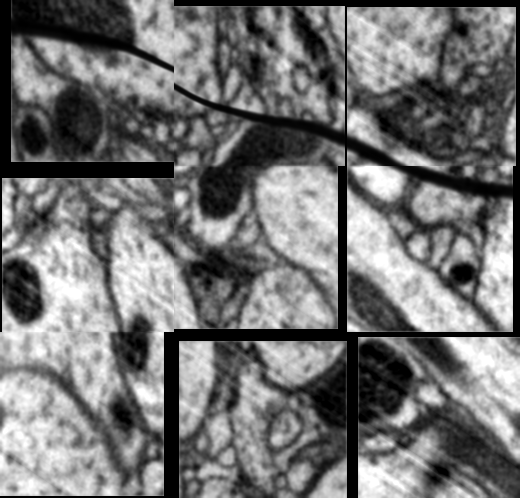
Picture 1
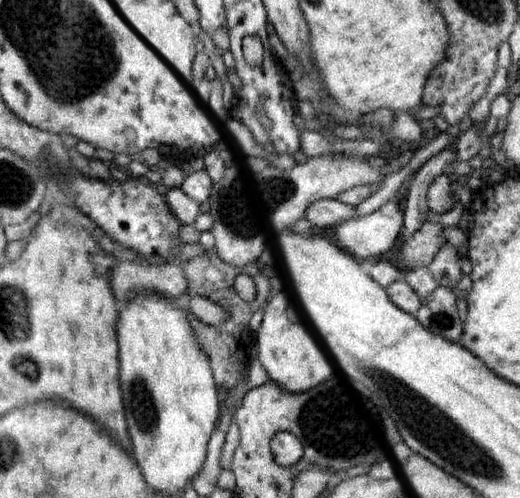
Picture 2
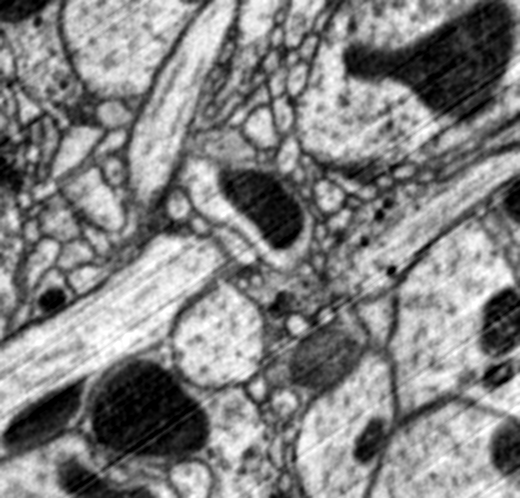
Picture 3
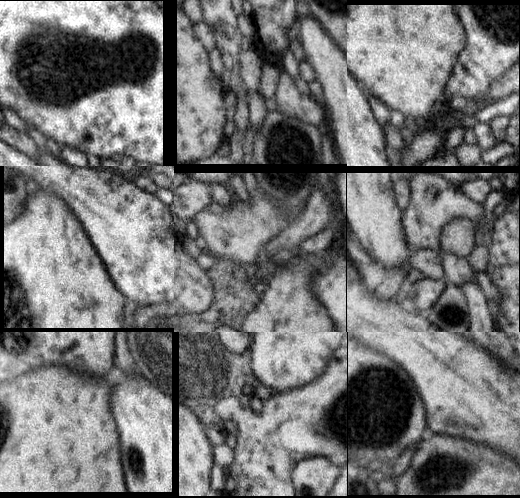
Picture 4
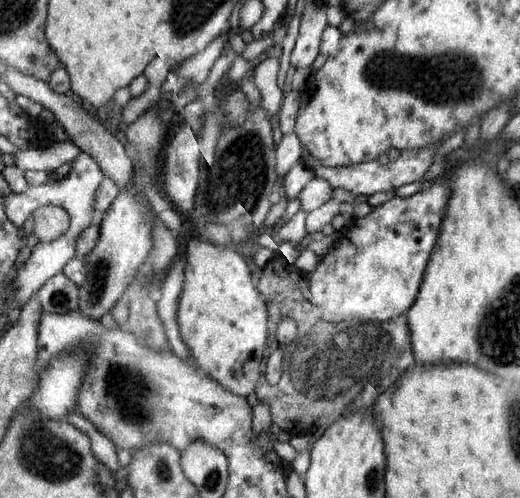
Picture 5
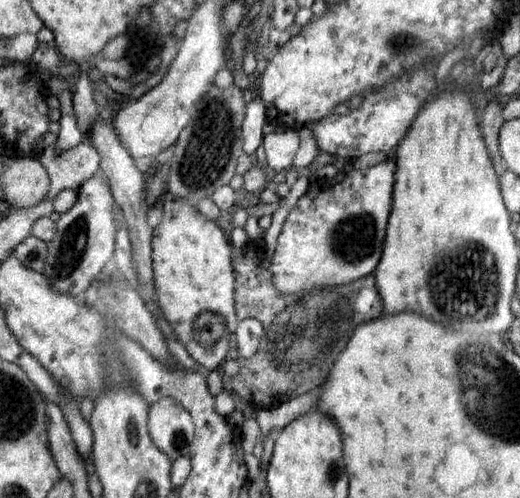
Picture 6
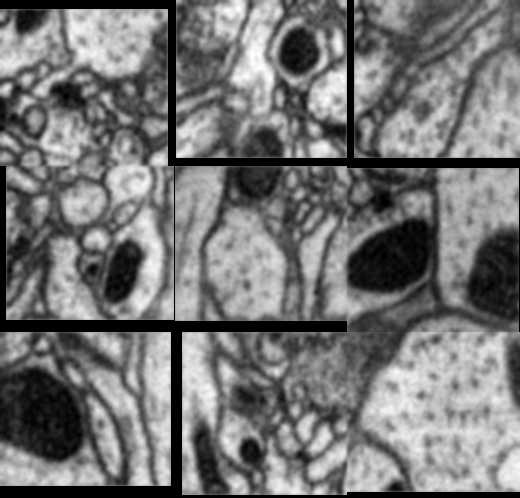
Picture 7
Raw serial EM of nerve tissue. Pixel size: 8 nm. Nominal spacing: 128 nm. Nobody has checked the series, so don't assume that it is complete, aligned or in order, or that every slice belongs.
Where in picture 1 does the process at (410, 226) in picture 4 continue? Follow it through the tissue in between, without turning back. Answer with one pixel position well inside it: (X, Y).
(386, 178)

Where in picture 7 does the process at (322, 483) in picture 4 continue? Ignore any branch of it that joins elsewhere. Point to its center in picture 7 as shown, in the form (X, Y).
(239, 440)

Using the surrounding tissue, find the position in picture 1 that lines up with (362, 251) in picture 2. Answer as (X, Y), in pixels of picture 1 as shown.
(388, 196)

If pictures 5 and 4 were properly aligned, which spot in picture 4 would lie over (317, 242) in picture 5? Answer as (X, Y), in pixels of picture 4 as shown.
(207, 241)

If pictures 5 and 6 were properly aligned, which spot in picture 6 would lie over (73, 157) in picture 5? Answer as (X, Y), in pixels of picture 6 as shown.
(54, 119)

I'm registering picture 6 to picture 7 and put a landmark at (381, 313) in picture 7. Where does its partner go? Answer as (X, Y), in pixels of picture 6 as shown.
(328, 297)

